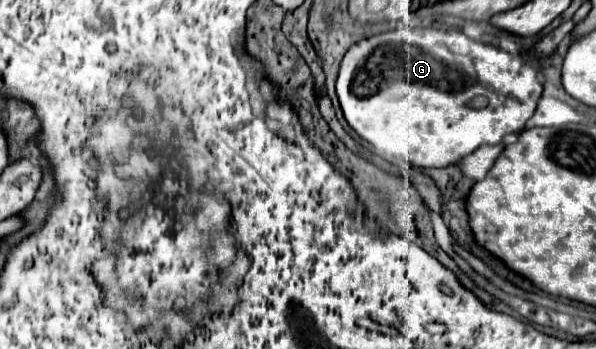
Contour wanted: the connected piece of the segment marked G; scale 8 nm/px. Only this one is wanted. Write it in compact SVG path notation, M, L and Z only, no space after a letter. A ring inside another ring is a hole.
M396 28L384 34L376 34L370 38L364 38L360 42L356 42L344 56L342 66L340 66L340 74L336 80L336 94L344 112L346 122L352 126L352 130L366 140L376 152L382 152L394 160L402 160L406 164L418 166L418 168L442 168L442 166L450 166L456 164L462 156L472 154L476 148L484 146L484 144L500 144L504 136L514 134L524 130L528 118L532 118L536 104L540 100L542 94L542 84L536 78L536 70L532 68L530 58L514 58L512 54L494 48L494 46L486 46L482 42L474 42L470 40L466 34L458 32L458 30L436 30L436 28Z

